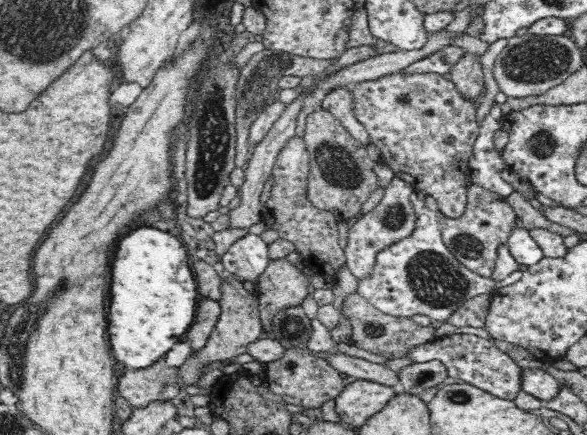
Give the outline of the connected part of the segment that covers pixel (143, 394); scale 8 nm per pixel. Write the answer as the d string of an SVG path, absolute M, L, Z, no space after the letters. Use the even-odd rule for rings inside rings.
M160 359L144 369L128 368L118 378L117 393L128 401L132 407L143 408L156 400L168 401L172 399L181 388L176 379L178 379L178 369L164 365L164 360Z

